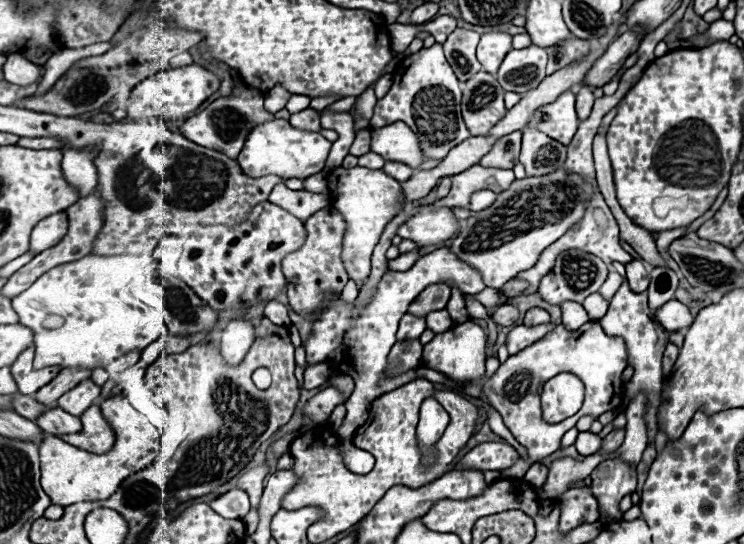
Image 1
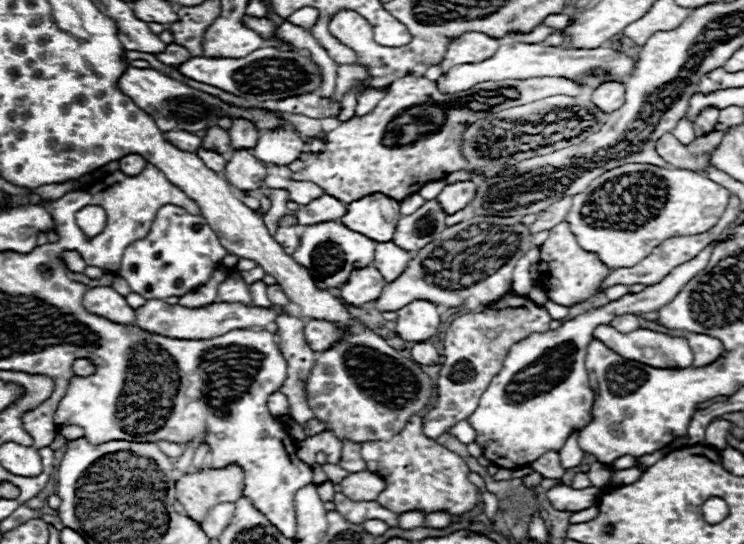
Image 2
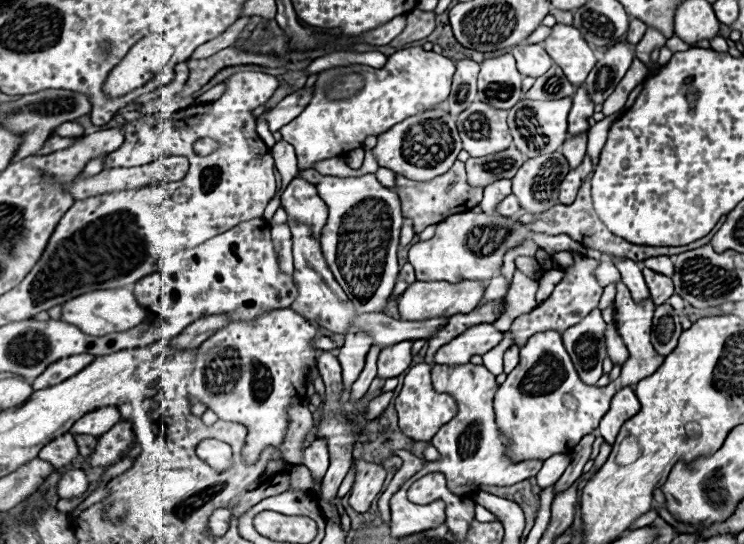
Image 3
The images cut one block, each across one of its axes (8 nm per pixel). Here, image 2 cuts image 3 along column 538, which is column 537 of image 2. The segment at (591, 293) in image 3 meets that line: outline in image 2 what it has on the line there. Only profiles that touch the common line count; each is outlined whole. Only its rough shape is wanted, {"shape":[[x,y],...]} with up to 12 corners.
{"shape":[[512,286],[444,336],[438,438],[472,416],[510,346],[546,332],[544,306]]}

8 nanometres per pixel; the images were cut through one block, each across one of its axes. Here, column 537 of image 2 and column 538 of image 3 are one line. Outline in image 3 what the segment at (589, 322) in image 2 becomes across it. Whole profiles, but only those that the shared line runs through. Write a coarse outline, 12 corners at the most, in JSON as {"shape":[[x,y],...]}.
{"shape":[[558,332],[534,334],[494,394],[512,462],[570,454],[614,382],[578,378]]}

